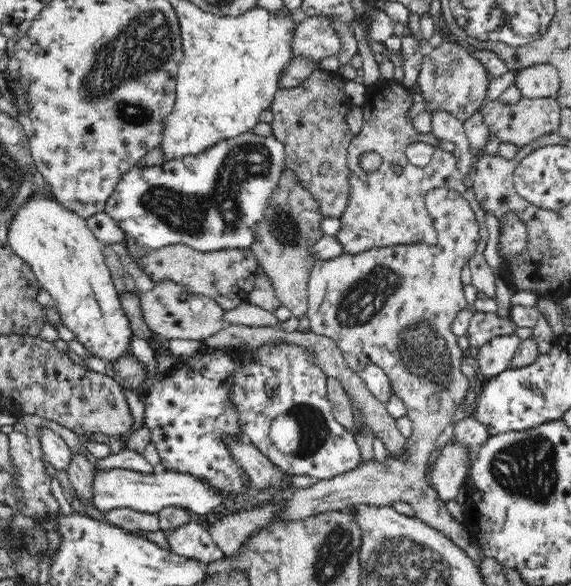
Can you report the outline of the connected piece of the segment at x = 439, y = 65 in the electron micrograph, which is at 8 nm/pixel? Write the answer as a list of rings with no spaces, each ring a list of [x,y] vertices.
[[[442,42],[438,47],[424,53],[421,71],[417,77],[417,84],[421,89],[419,97],[425,102],[425,111],[429,115],[435,112],[449,112],[462,122],[471,117],[475,109],[479,109],[486,102],[490,75],[485,66],[471,56],[457,42]]]

